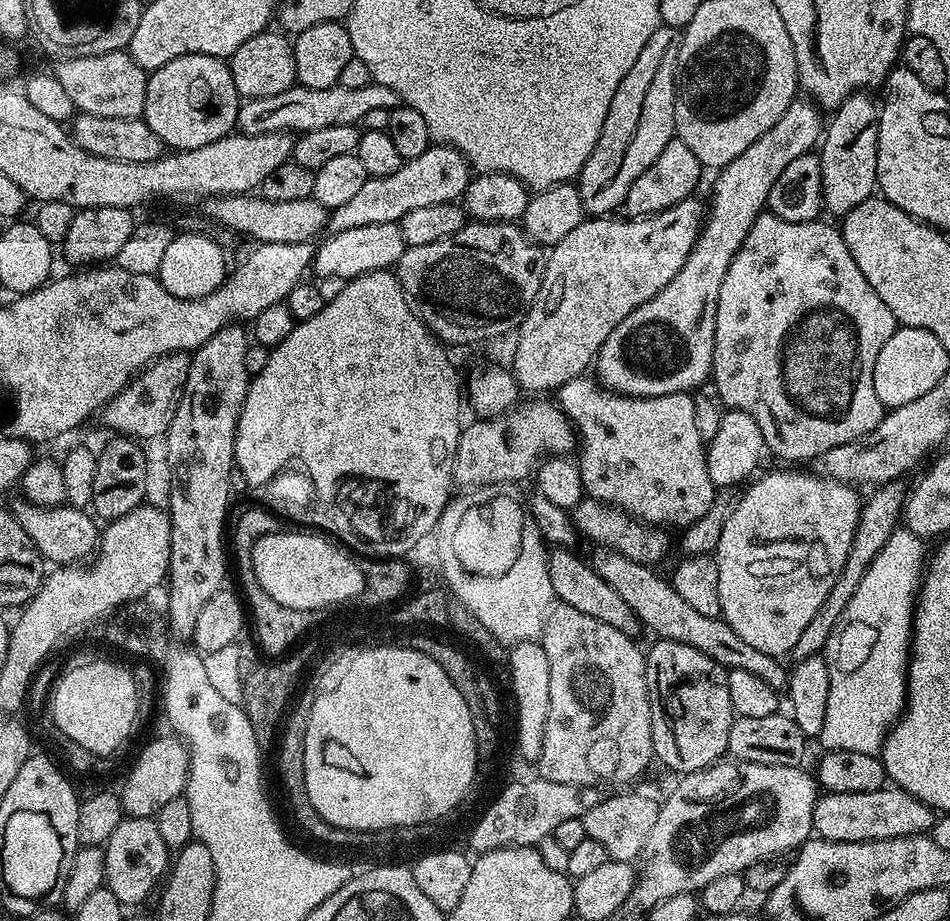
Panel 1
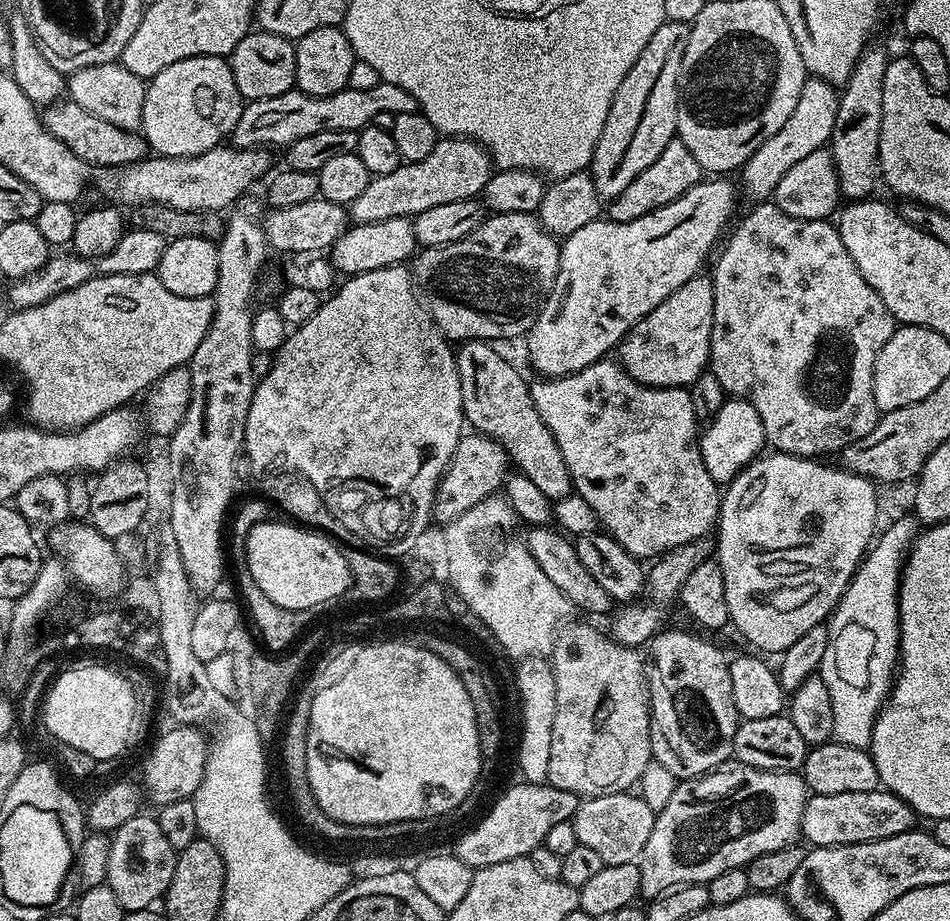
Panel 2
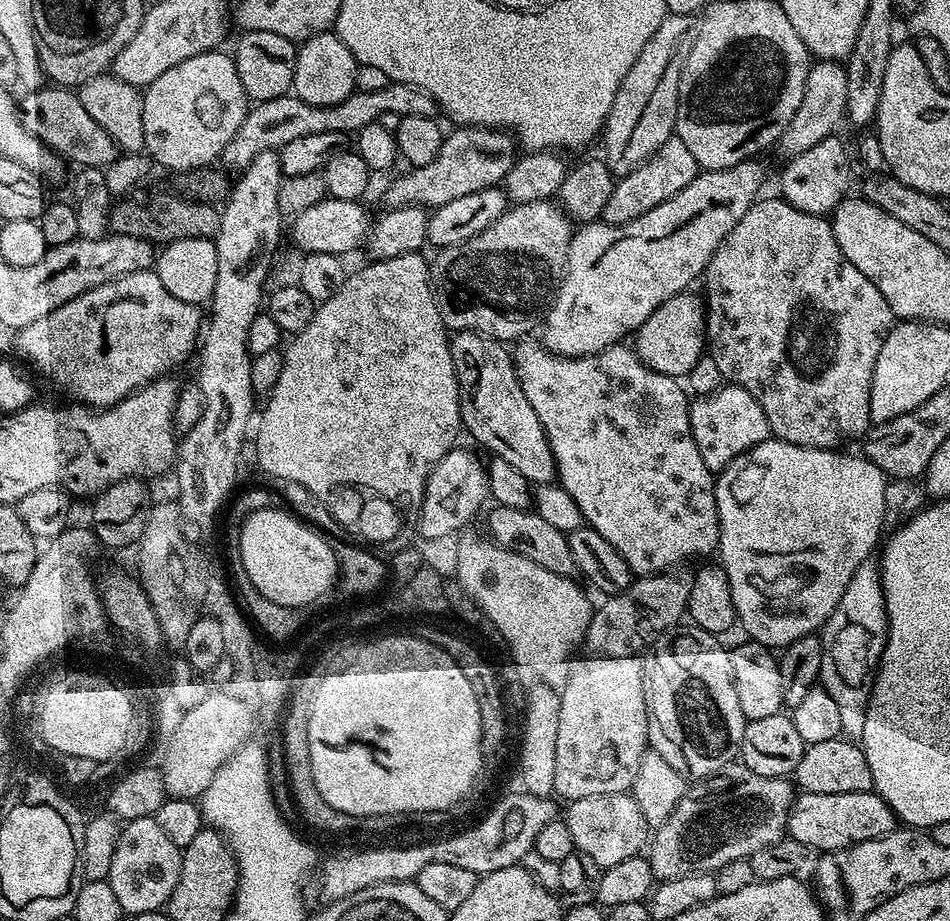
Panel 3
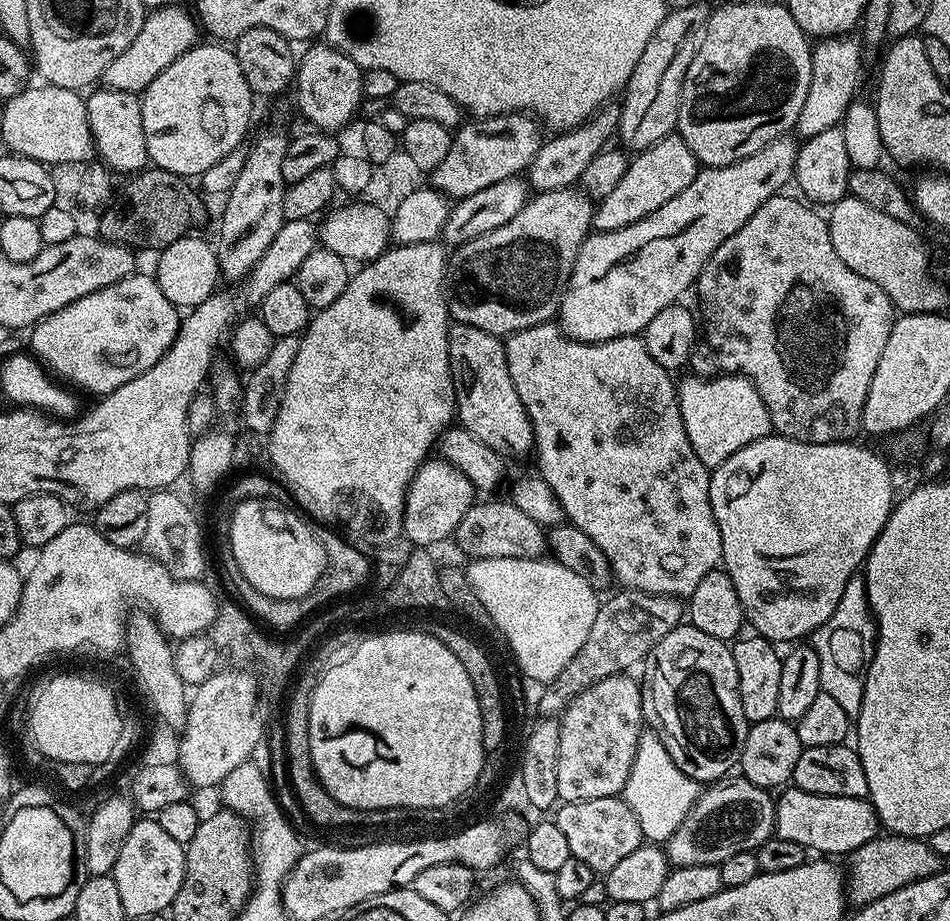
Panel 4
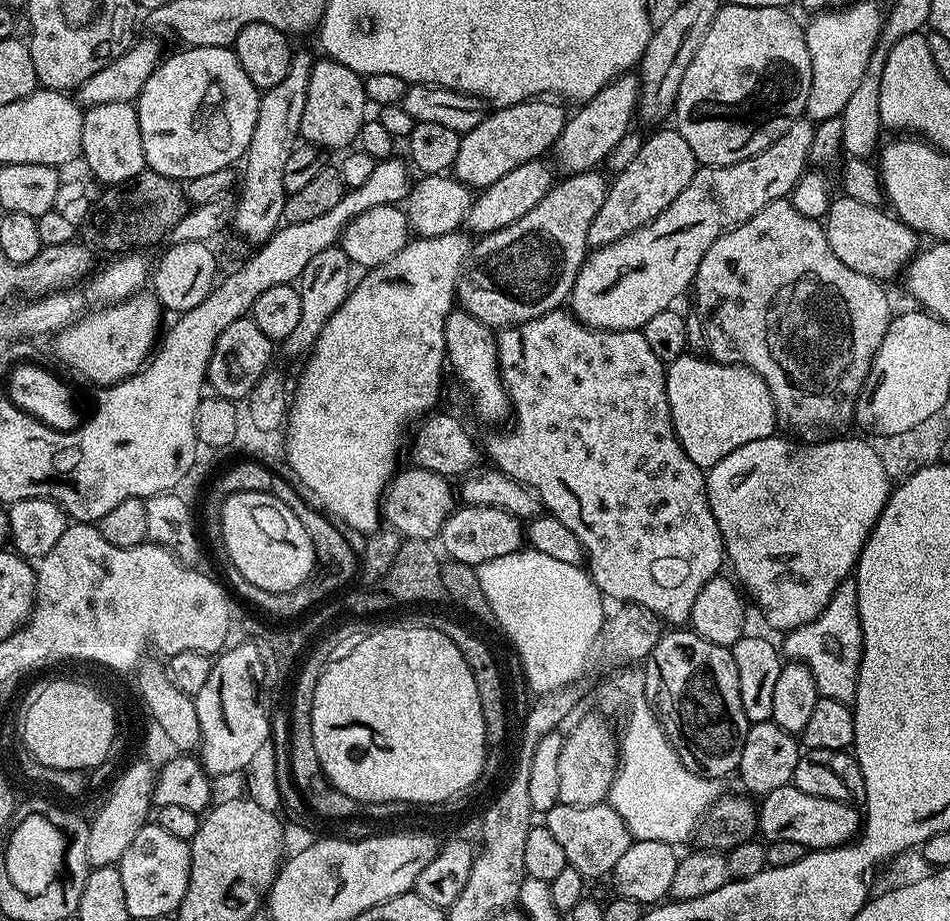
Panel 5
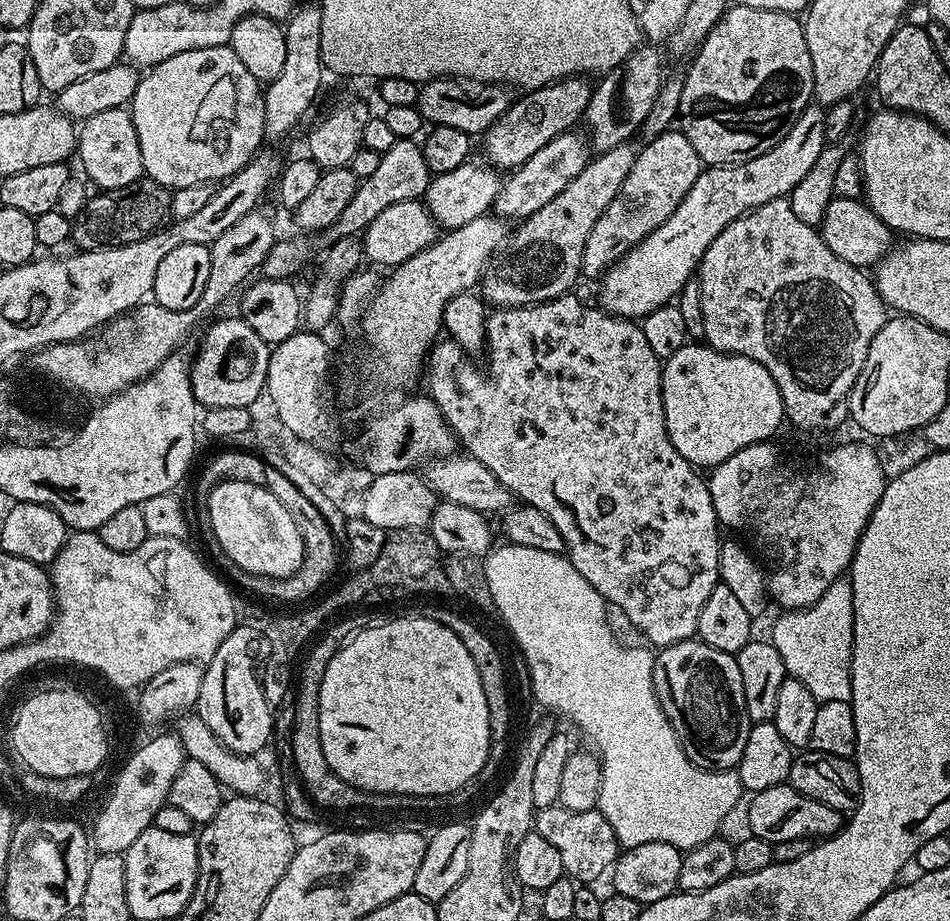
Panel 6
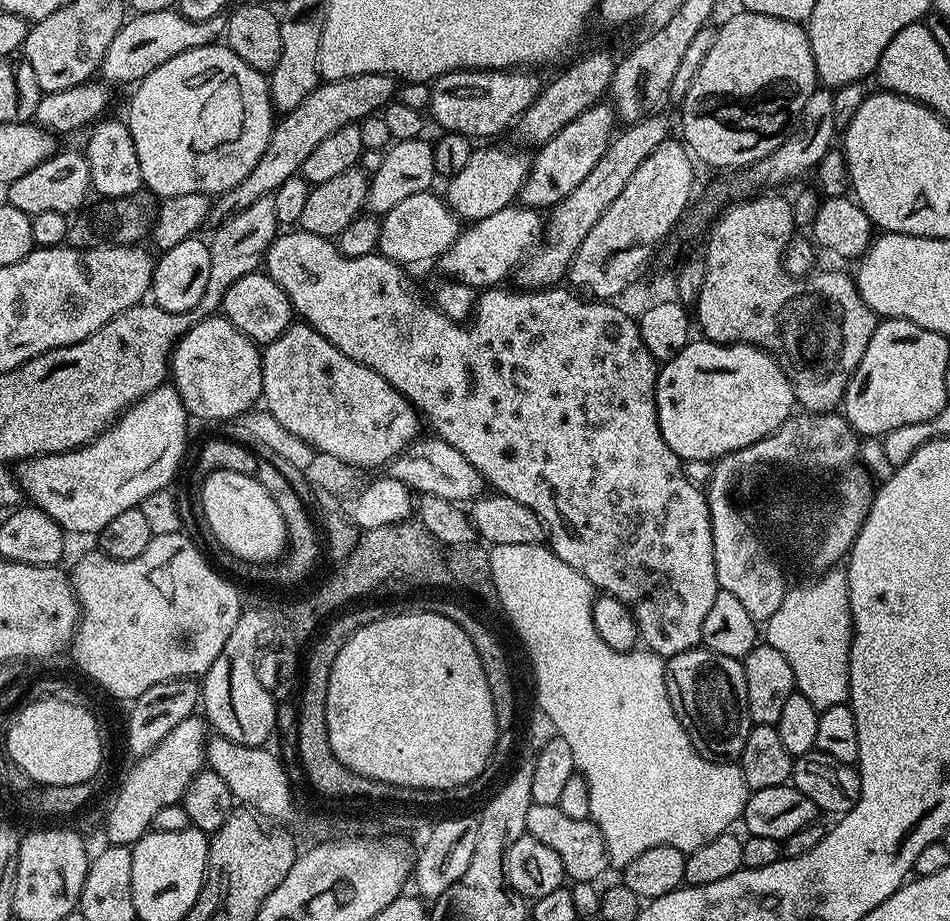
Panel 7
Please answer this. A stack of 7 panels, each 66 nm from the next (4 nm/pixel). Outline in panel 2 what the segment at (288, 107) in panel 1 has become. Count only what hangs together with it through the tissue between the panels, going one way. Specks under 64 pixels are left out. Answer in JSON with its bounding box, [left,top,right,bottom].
[230,83,417,148]

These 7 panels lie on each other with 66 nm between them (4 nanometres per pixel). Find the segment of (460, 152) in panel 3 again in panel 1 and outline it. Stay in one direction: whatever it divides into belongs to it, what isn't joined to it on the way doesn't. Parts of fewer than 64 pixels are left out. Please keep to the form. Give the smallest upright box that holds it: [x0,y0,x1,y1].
[327,146,474,231]

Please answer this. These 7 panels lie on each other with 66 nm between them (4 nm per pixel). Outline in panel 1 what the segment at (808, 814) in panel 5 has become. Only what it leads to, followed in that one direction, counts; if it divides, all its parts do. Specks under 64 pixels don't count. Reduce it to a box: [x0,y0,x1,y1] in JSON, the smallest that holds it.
[812,786,933,842]

